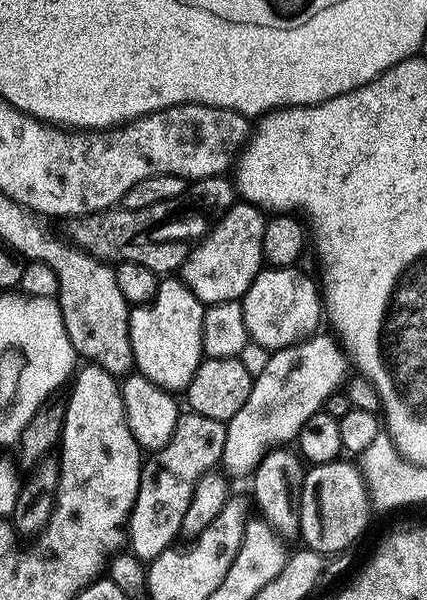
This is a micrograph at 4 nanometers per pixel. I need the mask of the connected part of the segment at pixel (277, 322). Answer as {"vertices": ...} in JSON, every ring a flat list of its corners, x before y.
{"vertices":[[296,267,262,269,243,297,246,329,251,342,265,347,269,352,282,350,306,339,317,330,322,319,322,291,308,275]]}

